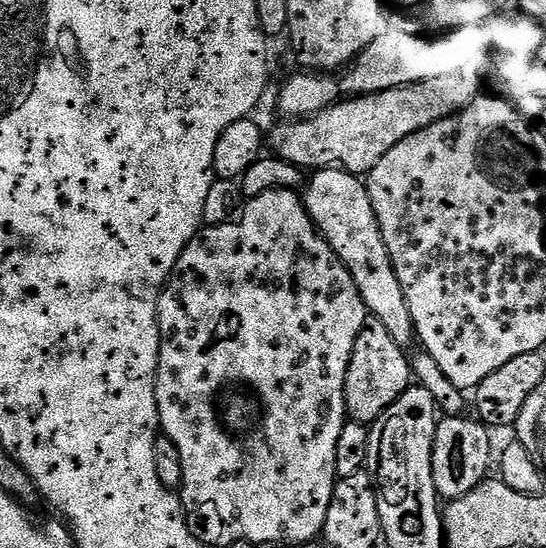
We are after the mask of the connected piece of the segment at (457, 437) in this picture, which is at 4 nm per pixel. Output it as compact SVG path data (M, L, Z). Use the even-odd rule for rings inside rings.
M445 415L436 425L434 446L432 447L432 473L436 495L441 501L451 502L470 494L483 480L489 479L488 467L493 467L492 440L489 429L479 419L467 420L467 415Z

